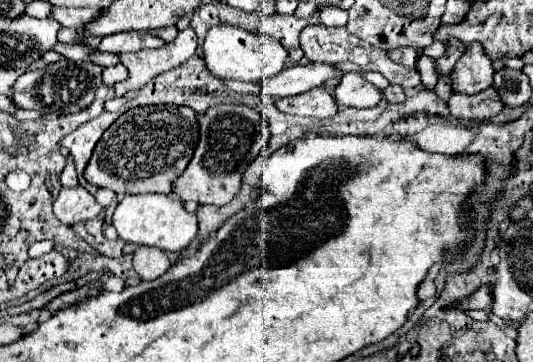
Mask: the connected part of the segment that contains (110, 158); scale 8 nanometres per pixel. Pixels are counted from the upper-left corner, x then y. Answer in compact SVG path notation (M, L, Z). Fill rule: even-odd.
M144 105L126 111L102 135L84 177L96 187L108 187L116 195L170 193L172 183L188 167L198 141L198 121L190 107Z

